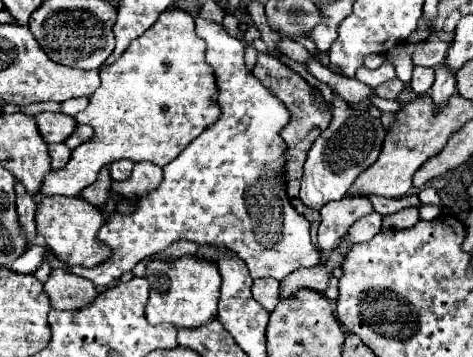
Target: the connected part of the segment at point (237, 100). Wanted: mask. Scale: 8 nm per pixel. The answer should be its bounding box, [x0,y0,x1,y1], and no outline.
[68,18,320,286]

